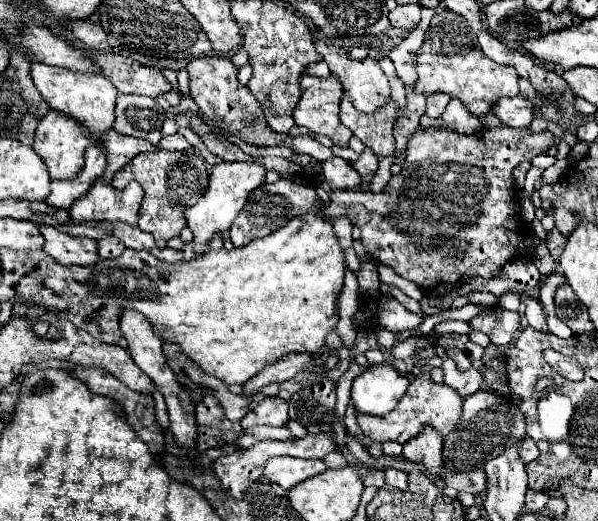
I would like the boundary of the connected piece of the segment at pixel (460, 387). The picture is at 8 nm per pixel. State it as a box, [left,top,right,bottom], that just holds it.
[441,357,481,397]

